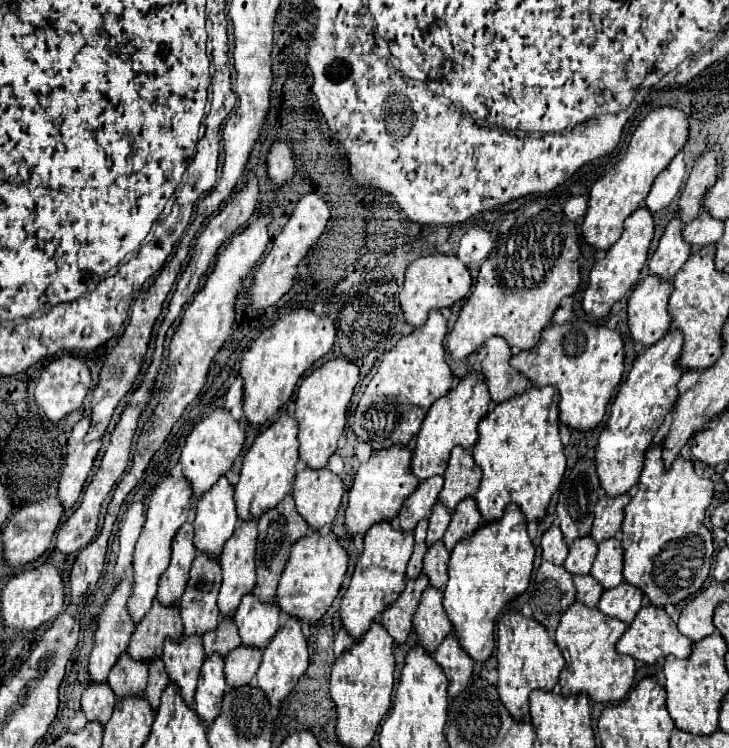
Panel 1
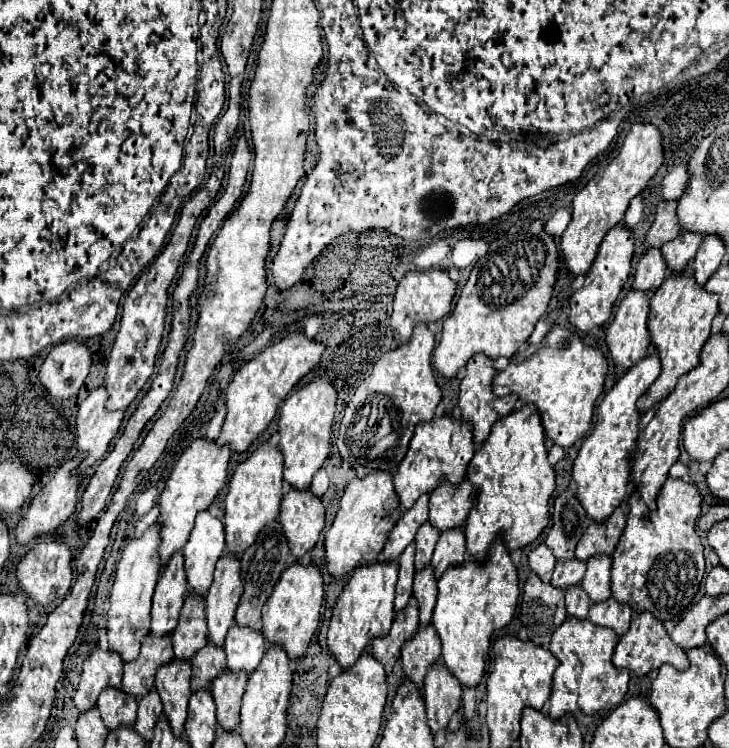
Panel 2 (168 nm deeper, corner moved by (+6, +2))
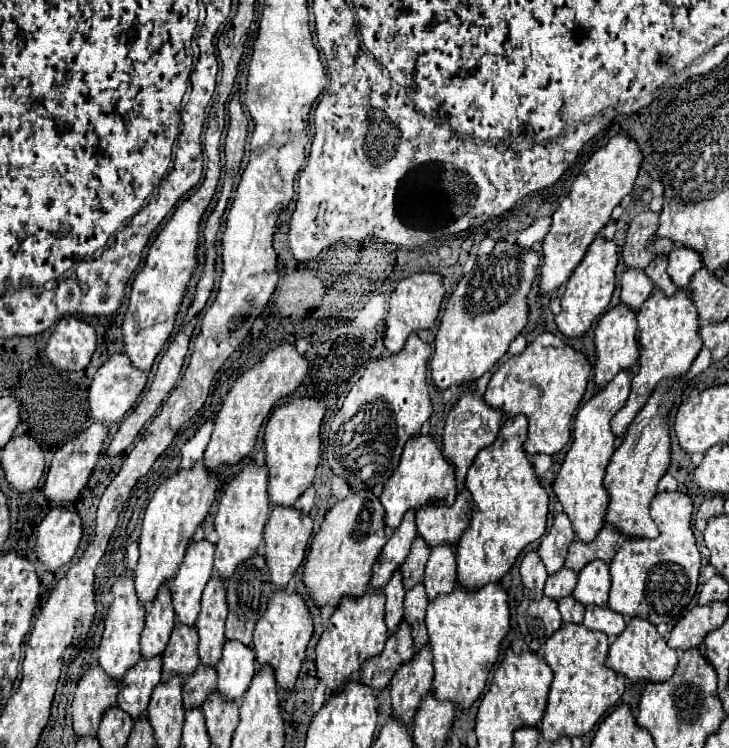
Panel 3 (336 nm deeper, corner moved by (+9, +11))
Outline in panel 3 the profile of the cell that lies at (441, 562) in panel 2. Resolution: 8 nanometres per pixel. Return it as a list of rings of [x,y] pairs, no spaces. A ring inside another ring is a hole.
[[[439,544],[431,548],[431,556],[425,568],[425,588],[429,600],[439,594],[451,592],[457,580],[457,560],[455,548],[451,544]]]

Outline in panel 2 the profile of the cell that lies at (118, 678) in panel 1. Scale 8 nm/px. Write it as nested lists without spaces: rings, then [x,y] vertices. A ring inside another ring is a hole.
[[[104,689],[98,697],[98,709],[104,725],[114,731],[118,727],[132,727],[136,721],[136,699],[118,689]]]

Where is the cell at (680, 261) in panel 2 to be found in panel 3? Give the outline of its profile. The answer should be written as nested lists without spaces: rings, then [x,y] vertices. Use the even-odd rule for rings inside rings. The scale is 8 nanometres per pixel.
[[[655,256],[651,260],[651,264],[647,266],[647,276],[653,280],[655,288],[661,288],[665,294],[673,294],[677,290],[677,286],[673,284],[673,280],[667,274],[667,256]]]

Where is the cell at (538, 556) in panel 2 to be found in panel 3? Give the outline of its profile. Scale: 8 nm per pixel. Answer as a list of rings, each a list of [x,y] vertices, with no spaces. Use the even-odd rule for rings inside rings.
[[[535,550],[527,552],[527,554],[523,556],[523,560],[521,560],[519,570],[521,570],[521,580],[523,580],[525,588],[527,588],[533,596],[543,596],[543,584],[545,584],[545,580],[547,580],[547,570],[545,570],[545,566],[543,566],[541,556],[539,556]]]

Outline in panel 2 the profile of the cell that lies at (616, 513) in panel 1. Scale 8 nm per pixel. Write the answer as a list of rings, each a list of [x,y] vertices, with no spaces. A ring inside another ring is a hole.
[[[620,507],[604,523],[592,523],[592,527],[588,527],[578,541],[576,559],[586,563],[594,555],[612,555],[624,531],[624,525],[626,517],[622,515]]]

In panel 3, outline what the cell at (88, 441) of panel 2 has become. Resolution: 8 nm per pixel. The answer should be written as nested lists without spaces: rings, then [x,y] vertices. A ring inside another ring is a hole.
[[[123,352],[113,354],[97,370],[97,374],[95,374],[93,382],[91,382],[91,388],[89,388],[89,410],[91,410],[91,418],[97,420],[97,422],[103,422],[107,428],[119,424],[121,418],[125,416],[125,412],[131,410],[133,404],[137,402],[141,390],[145,388],[145,382],[147,382],[147,374],[137,372],[129,364],[129,358]]]

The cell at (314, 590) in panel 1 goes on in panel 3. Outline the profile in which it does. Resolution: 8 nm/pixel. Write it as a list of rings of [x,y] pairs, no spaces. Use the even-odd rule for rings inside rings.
[[[285,588],[277,590],[269,600],[265,614],[261,616],[261,620],[257,620],[255,634],[253,634],[253,648],[261,664],[271,664],[275,668],[277,684],[281,688],[287,690],[293,688],[311,634],[313,634],[313,620],[311,620],[309,606],[305,604],[305,598],[295,590],[293,592],[287,592]]]

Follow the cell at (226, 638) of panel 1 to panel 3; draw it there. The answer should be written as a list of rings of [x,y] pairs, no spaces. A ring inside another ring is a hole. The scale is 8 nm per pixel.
[[[199,664],[191,676],[185,678],[183,684],[183,704],[185,708],[195,708],[205,702],[205,698],[217,688],[217,672],[215,666]]]

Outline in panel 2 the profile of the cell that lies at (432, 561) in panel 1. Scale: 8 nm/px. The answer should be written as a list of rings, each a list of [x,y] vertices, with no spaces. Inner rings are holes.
[[[432,567],[416,573],[416,577],[414,577],[414,597],[416,597],[418,609],[420,609],[420,627],[430,625],[436,595],[438,595],[438,591],[436,591],[436,577],[432,573]]]

